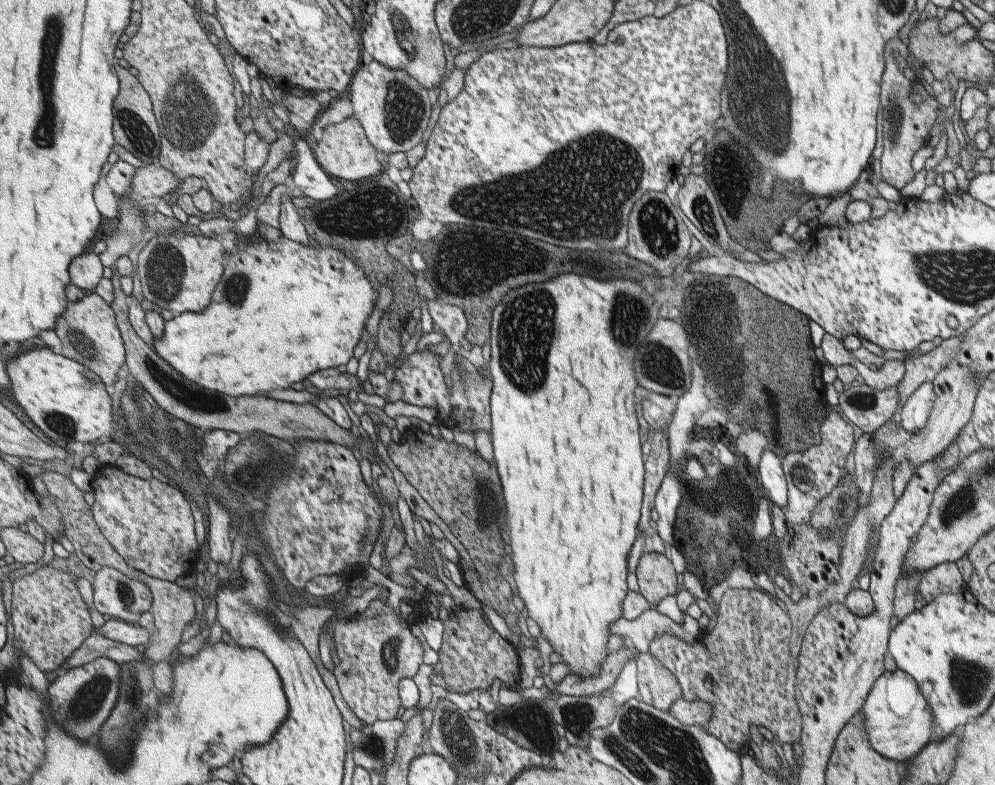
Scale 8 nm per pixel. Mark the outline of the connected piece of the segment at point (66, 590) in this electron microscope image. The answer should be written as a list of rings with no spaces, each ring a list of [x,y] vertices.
[[[44,565],[36,572],[14,582],[12,601],[12,616],[14,618],[12,619],[16,630],[18,630],[16,632],[17,653],[20,658],[23,658],[24,653],[29,654],[46,672],[61,671],[62,664],[66,664],[69,658],[85,645],[96,630],[90,606],[86,604],[84,596],[78,589],[78,584],[76,584],[78,578],[74,573],[63,572],[49,565]]]

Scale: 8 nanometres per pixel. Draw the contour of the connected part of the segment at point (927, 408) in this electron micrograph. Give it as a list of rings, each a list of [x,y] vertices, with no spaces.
[[[932,384],[922,386],[912,392],[901,410],[901,426],[908,432],[918,432],[926,426],[933,411],[937,394]]]

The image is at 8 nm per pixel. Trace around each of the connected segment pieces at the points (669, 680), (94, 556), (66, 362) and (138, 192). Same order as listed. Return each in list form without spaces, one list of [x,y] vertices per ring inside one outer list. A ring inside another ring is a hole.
[[[649,652],[636,655],[638,699],[658,710],[668,711],[681,698],[681,686],[662,663]]]
[[[45,471],[41,475],[47,488],[49,489],[50,496],[55,498],[55,501],[60,507],[60,511],[64,514],[65,522],[67,524],[67,537],[71,540],[76,548],[76,553],[79,559],[95,572],[104,571],[106,567],[116,568],[124,574],[132,578],[139,578],[141,571],[132,567],[120,552],[114,546],[114,543],[106,537],[106,534],[101,530],[94,512],[93,506],[86,502],[86,492],[80,490],[74,482],[66,475],[62,475],[53,471]]]
[[[50,347],[33,349],[10,360],[17,401],[30,419],[58,445],[72,448],[74,442],[94,442],[114,434],[114,398],[94,370],[66,353],[56,354]]]
[[[145,165],[137,169],[132,193],[137,198],[160,197],[174,193],[180,187],[181,178],[162,165]]]

